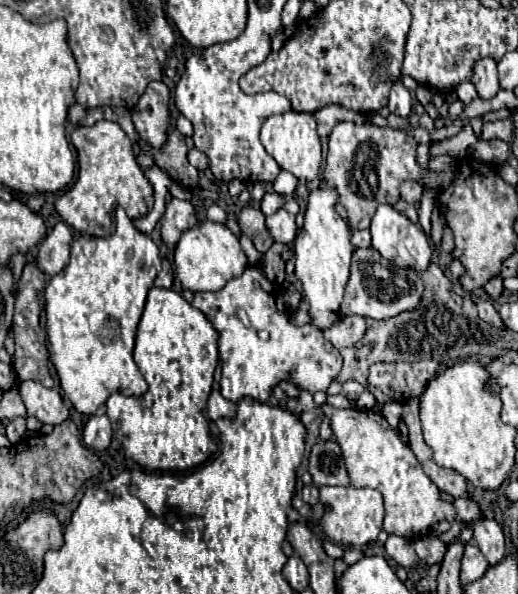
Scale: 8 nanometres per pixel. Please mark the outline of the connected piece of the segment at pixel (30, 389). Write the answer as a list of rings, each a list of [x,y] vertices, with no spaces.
[[[24,381],[18,385],[18,389],[28,415],[36,417],[38,421],[58,425],[70,417],[70,409],[56,389],[46,389],[36,381]]]

